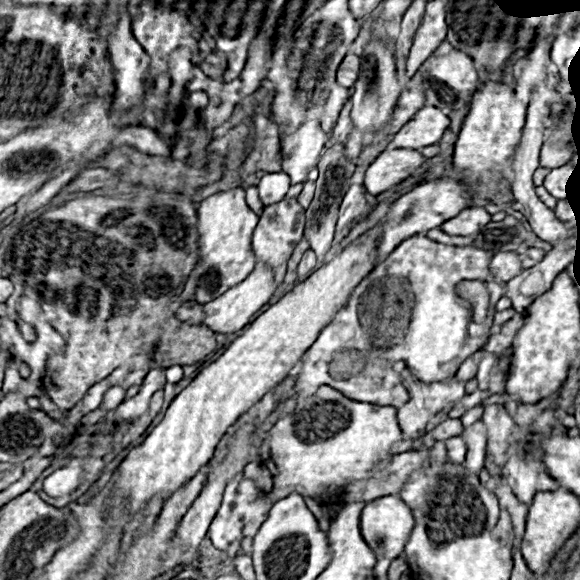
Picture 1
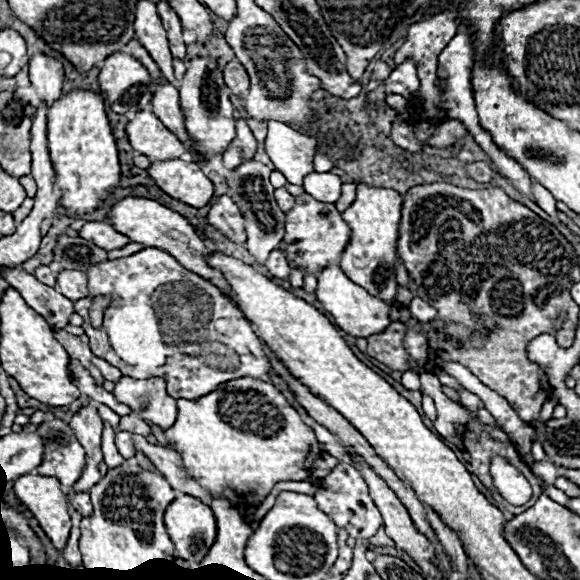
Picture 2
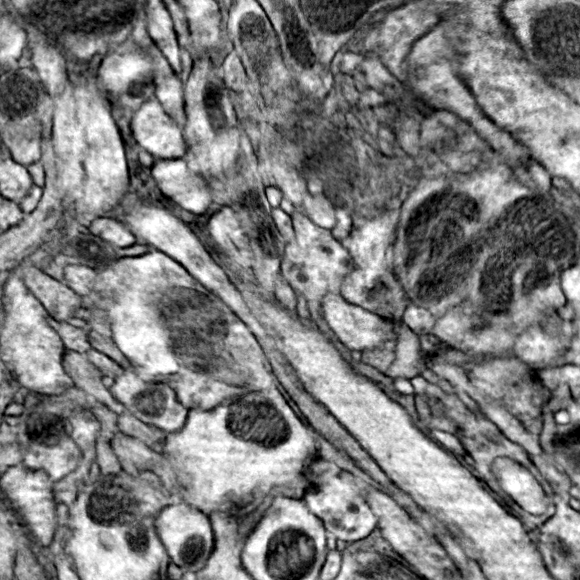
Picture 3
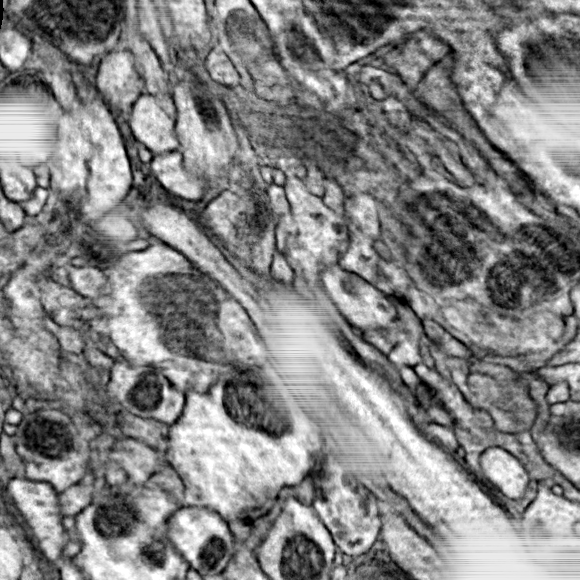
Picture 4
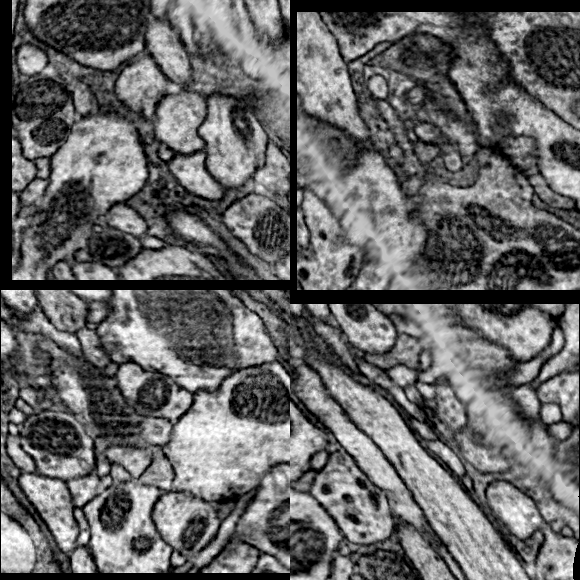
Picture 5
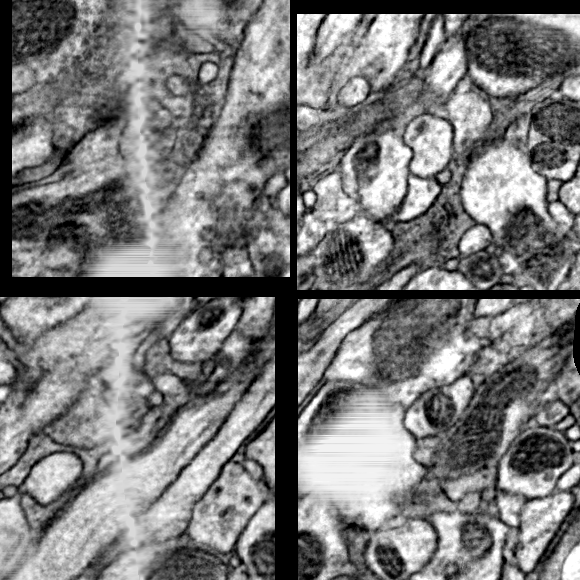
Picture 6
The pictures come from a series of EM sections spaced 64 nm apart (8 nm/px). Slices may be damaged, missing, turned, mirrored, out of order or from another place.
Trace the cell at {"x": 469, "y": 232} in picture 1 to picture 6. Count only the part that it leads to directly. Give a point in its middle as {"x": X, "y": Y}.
{"x": 476, "y": 238}

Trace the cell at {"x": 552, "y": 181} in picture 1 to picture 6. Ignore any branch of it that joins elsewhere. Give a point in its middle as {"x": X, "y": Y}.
{"x": 578, "y": 194}

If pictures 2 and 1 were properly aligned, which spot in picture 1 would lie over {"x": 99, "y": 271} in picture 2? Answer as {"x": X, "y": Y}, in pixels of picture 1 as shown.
{"x": 473, "y": 256}

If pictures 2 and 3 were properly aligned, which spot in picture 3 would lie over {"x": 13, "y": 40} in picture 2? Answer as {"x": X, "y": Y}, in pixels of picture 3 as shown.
{"x": 13, "y": 23}

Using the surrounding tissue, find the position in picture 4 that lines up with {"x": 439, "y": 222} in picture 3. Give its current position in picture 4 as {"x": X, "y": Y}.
{"x": 439, "y": 216}

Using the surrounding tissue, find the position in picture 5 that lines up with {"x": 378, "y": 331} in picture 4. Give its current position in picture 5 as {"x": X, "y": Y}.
{"x": 379, "y": 350}

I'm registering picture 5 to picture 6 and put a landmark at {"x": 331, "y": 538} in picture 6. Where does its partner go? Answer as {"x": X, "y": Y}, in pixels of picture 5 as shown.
{"x": 256, "y": 506}

